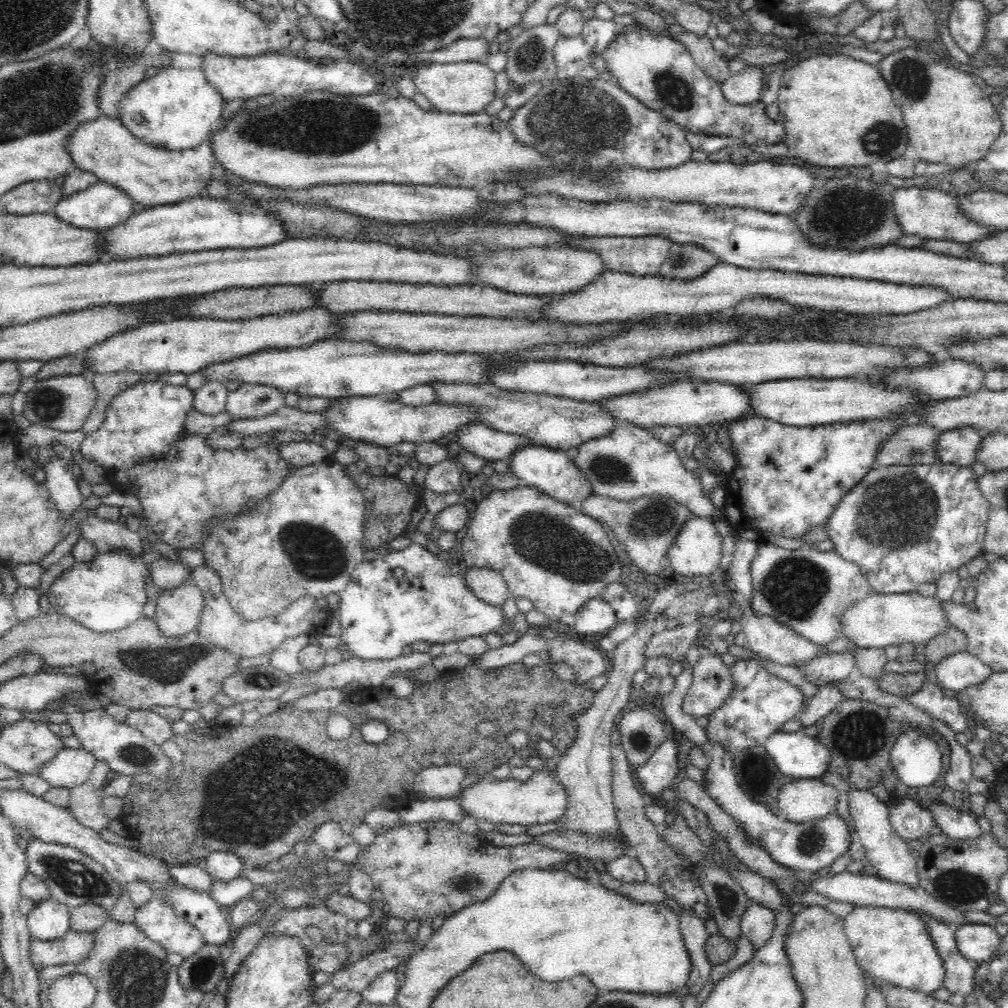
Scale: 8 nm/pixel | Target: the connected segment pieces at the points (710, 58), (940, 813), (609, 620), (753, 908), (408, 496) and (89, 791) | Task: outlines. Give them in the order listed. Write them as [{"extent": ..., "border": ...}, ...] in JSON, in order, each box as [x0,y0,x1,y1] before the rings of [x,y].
[{"extent":[677,31,728,84],"border":[[[685,31],[677,35],[677,40],[690,51],[694,63],[708,77],[720,81],[720,84],[728,78],[728,63],[720,59],[720,55],[712,47],[712,41],[706,35],[698,37],[694,33]]]},{"extent":[930,804,982,840],"border":[[[936,804],[930,809],[933,811],[935,824],[950,838],[974,840],[982,834],[973,810],[964,812],[944,804]]]},{"extent":[573,596,618,634],"border":[[[600,596],[587,600],[574,618],[573,629],[580,634],[608,632],[618,623],[615,609]]]},{"extent":[741,901,776,950],"border":[[[750,901],[741,918],[742,935],[756,950],[772,938],[775,922],[776,916],[772,909]]]},{"extent":[345,464,419,550],"border":[[[354,464],[345,466],[348,476],[359,486],[365,498],[365,519],[363,547],[364,550],[377,549],[378,546],[386,544],[392,539],[401,536],[406,524],[412,518],[412,512],[417,510],[419,499],[412,486],[398,479],[398,476],[384,474],[379,477],[370,475],[367,472],[360,472],[355,469]]]},{"extent":[67,761,110,834],"border":[[[96,761],[88,780],[80,787],[71,790],[70,804],[67,806],[74,818],[85,827],[98,834],[108,829],[110,819],[102,809],[102,801],[105,793],[106,774],[110,767],[104,761]]]}]

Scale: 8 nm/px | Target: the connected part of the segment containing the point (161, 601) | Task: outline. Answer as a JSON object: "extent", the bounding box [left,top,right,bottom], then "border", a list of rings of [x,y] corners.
{"extent":[155,580,204,639],"border":[[[193,580],[178,588],[162,591],[157,598],[155,617],[158,632],[164,637],[181,639],[200,622],[204,597]]]}

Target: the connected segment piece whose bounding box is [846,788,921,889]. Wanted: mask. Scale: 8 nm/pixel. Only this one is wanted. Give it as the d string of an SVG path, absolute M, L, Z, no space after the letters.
M846 789L848 796L849 812L856 824L856 838L864 848L864 855L868 863L876 868L877 874L883 879L912 887L921 887L918 876L917 857L906 847L906 842L892 828L888 806L877 800L871 790Z

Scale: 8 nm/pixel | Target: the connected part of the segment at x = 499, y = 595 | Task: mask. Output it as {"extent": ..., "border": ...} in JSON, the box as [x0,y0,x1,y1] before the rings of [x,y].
{"extent":[465,568,510,607],"border":[[[468,568],[465,574],[466,586],[483,603],[501,607],[510,597],[506,581],[498,572],[487,568]]]}

